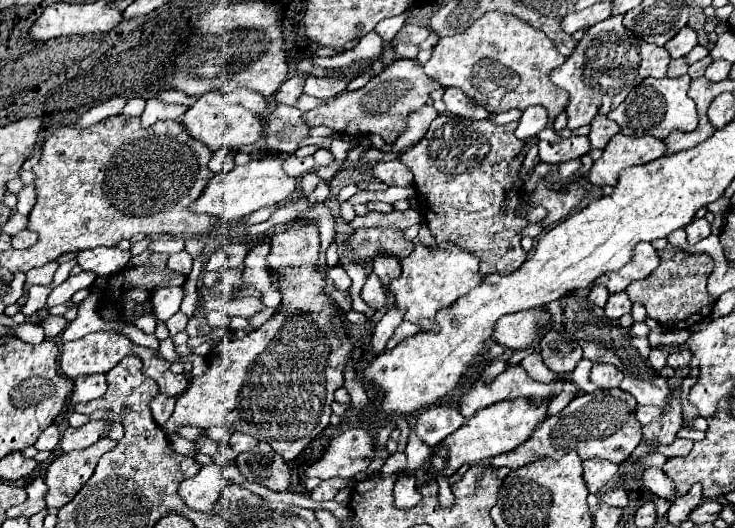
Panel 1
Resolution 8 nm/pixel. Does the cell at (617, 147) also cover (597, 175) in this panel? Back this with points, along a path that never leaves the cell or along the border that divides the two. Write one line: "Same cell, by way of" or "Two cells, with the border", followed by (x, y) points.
Same cell, by way of (610, 162)

